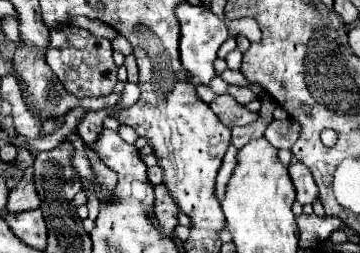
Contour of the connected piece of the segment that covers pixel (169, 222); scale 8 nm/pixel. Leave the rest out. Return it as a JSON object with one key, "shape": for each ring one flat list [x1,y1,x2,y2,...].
{"shape":[[164,184,154,186,156,192,156,202,154,202,154,212,158,216,158,222,162,224,162,230,166,232,166,236,172,234,172,230,178,226,178,214,180,208,174,202,174,198,170,196,168,188,164,188]]}

